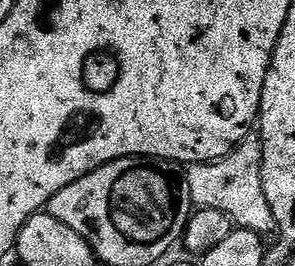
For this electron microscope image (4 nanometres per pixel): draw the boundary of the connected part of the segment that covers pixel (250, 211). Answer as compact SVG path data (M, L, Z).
M251 135L233 149L227 157L218 161L208 161L204 165L191 165L185 170L190 198L200 209L224 211L240 229L251 229L263 235L273 234L278 228L268 207L268 195L264 195L262 178L262 143L257 136Z

